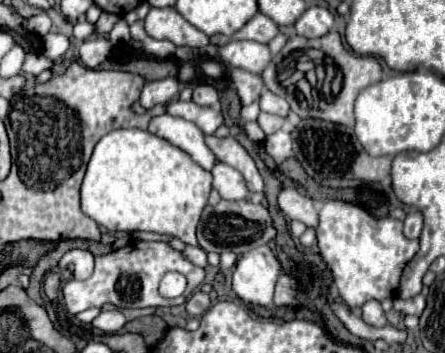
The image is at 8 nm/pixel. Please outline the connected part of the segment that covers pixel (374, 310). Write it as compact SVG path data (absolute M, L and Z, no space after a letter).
M368 301L366 305L362 305L362 319L372 327L384 327L388 323L378 301Z

